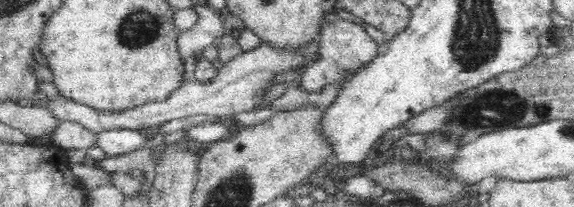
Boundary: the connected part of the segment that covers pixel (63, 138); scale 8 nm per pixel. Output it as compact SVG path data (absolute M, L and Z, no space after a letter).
M61 121L53 135L51 144L61 148L84 149L97 146L97 134L84 127L81 123Z

